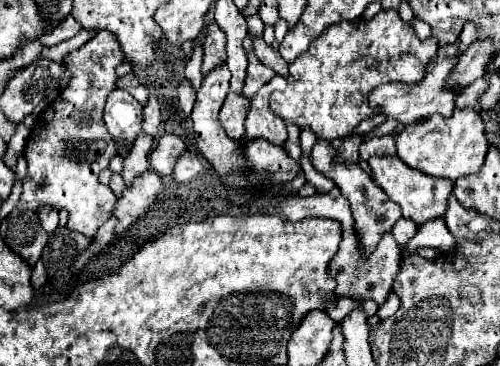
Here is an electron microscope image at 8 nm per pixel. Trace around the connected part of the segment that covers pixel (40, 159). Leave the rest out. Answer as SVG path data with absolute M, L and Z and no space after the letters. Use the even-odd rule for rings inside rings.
M107 29L99 31L77 51L65 57L71 79L61 97L55 99L37 119L25 145L27 175L23 179L23 193L17 203L19 209L37 209L39 205L53 205L69 211L67 227L85 237L95 237L97 229L113 217L117 207L115 193L99 183L99 173L109 167L117 147L107 133L103 121L103 105L107 95L115 89L115 67L125 61L119 41ZM91 141L103 141L107 147L87 147Z

